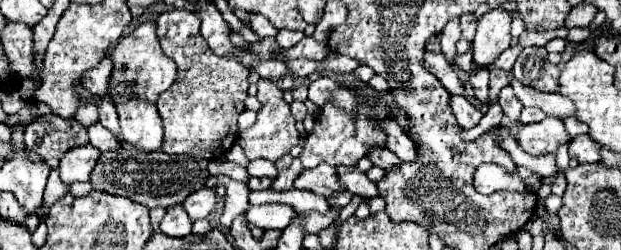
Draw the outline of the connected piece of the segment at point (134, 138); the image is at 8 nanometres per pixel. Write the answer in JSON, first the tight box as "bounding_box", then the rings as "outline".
{"bounding_box":[116,100,164,152],"outline":[[[130,100],[122,106],[116,106],[116,110],[120,116],[122,140],[142,152],[158,152],[162,148],[164,130],[156,104]]]}

